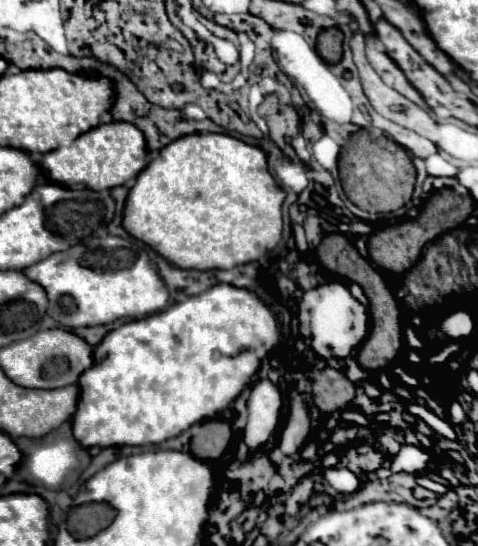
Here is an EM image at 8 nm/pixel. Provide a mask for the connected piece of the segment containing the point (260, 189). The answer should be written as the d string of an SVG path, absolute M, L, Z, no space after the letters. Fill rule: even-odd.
M191 134L173 140L137 174L125 200L123 228L175 268L229 270L257 260L277 246L283 230L283 198L285 192L273 182L263 150L227 134Z

